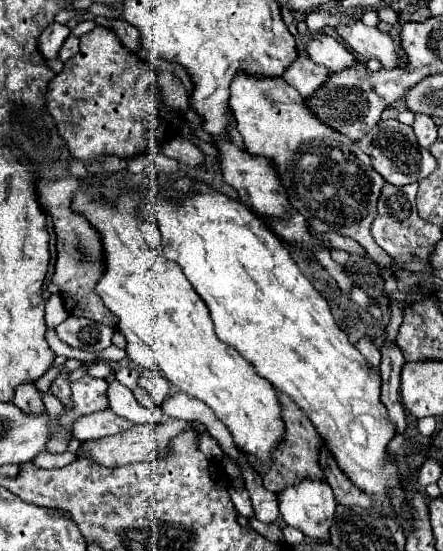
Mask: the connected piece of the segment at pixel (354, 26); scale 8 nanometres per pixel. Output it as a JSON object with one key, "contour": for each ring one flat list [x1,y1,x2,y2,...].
{"contour":[[360,19,348,25,336,25,334,31,340,35,340,39,358,55,366,59,378,59,382,67,400,65,398,45,376,27,366,27]]}

